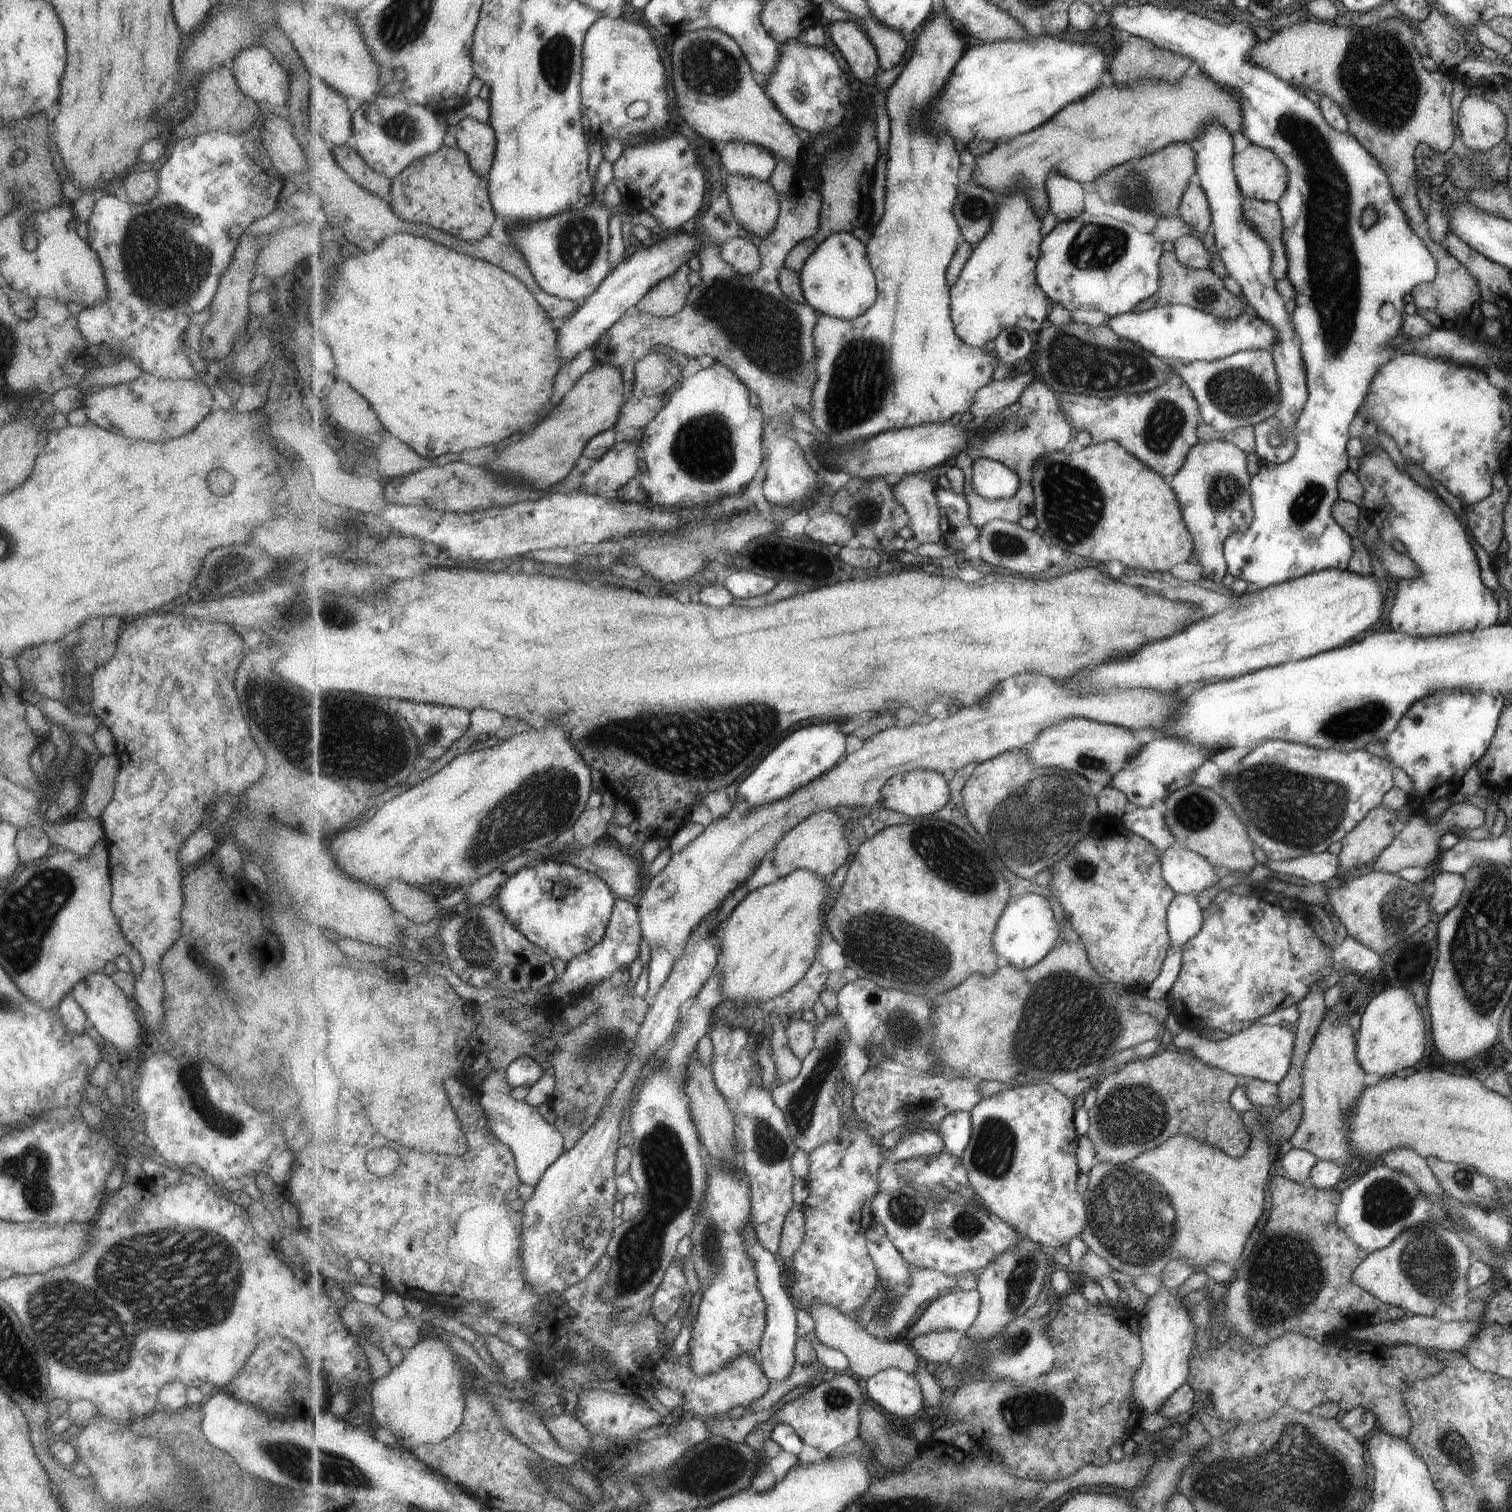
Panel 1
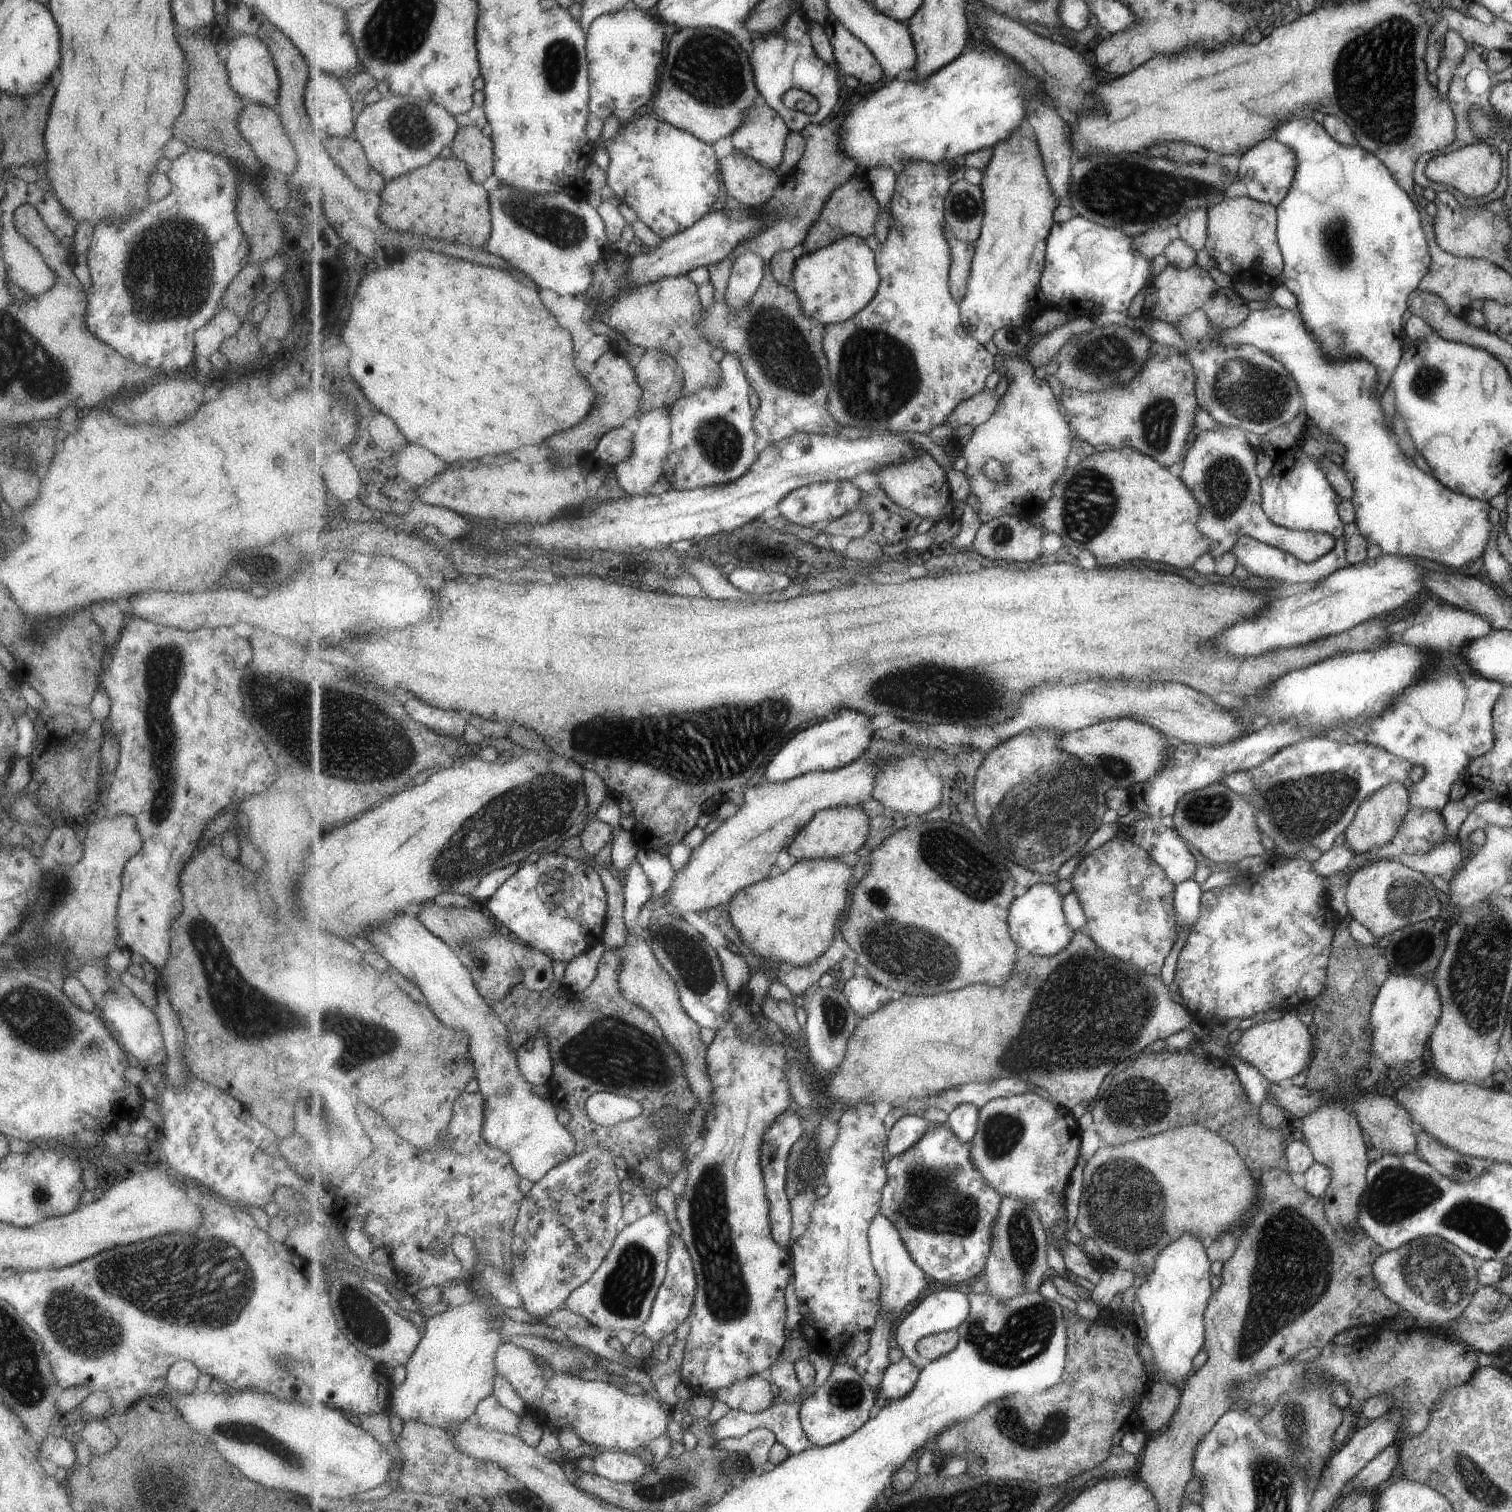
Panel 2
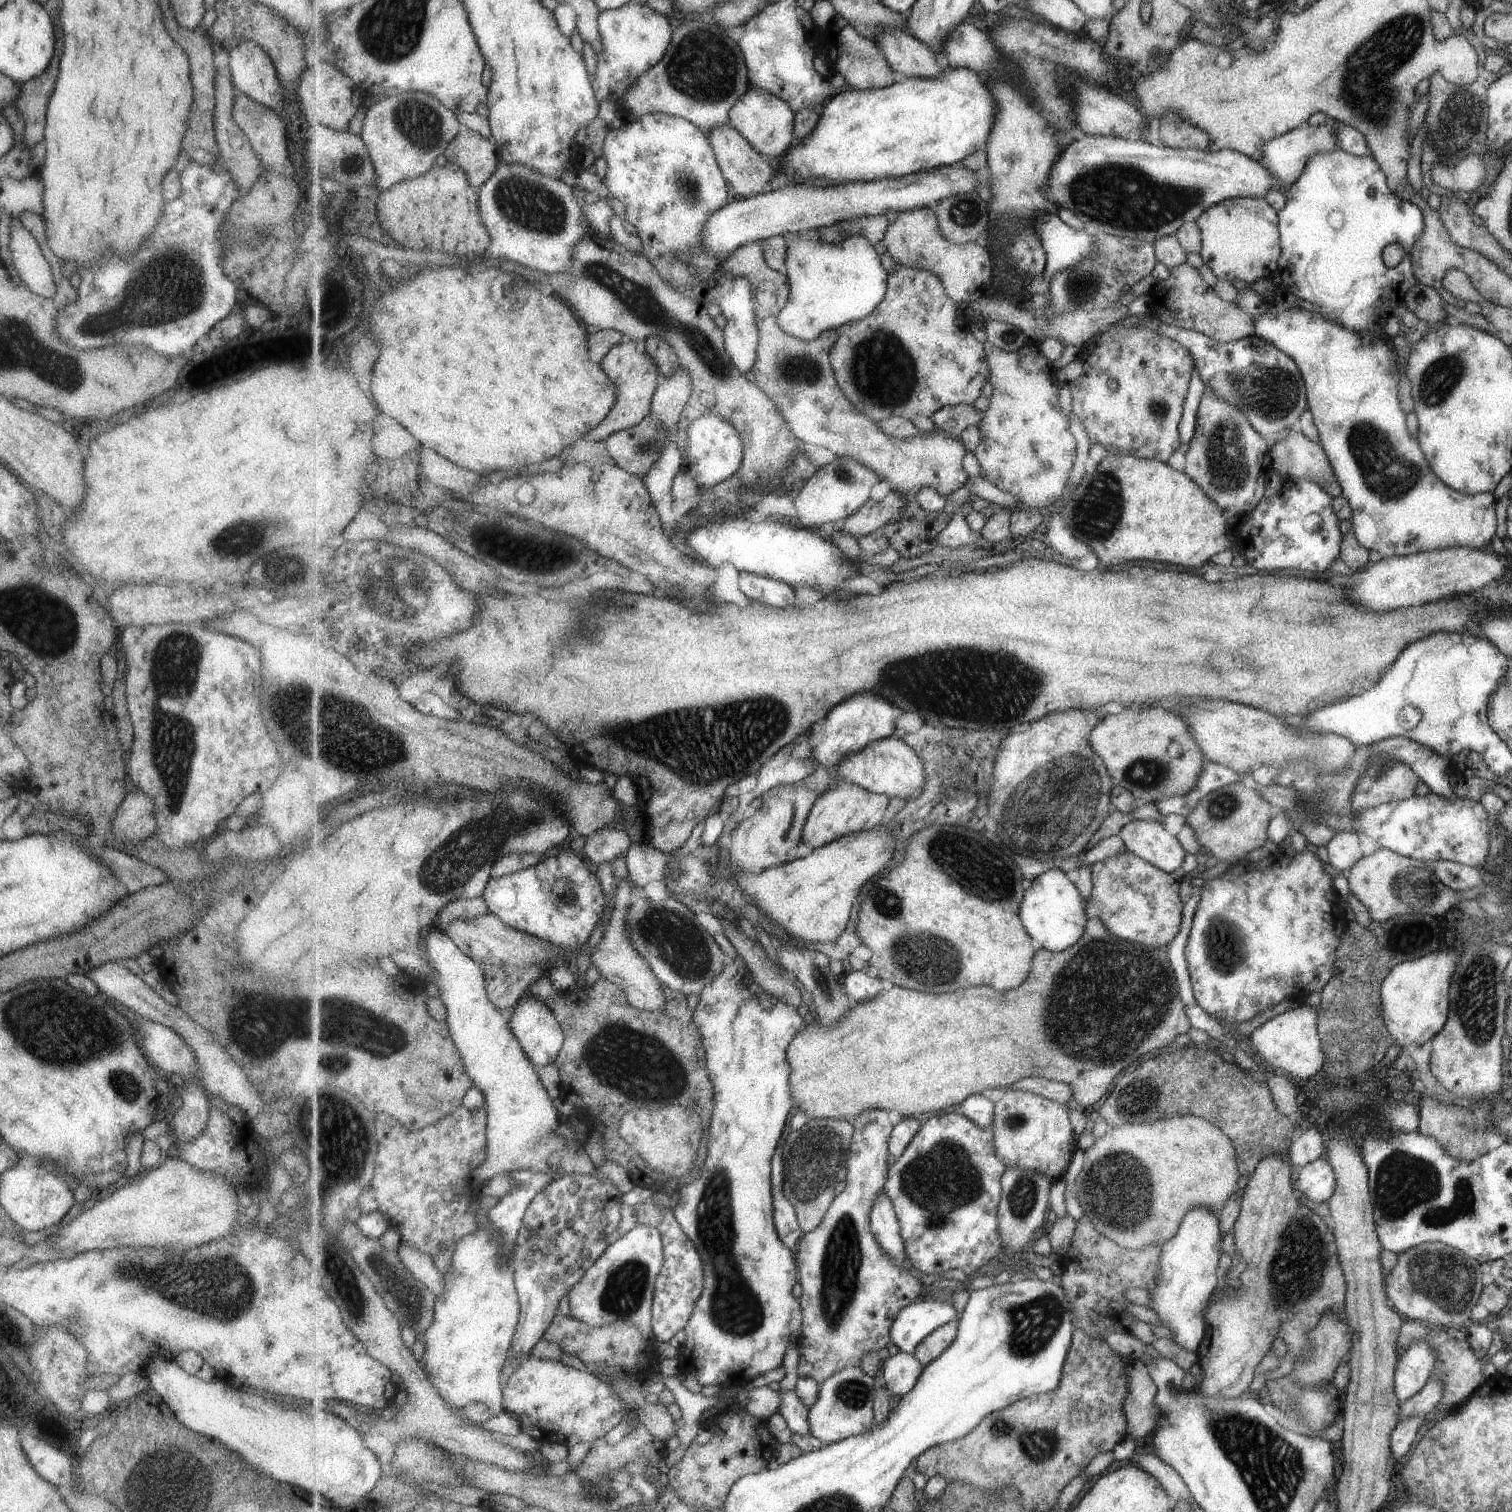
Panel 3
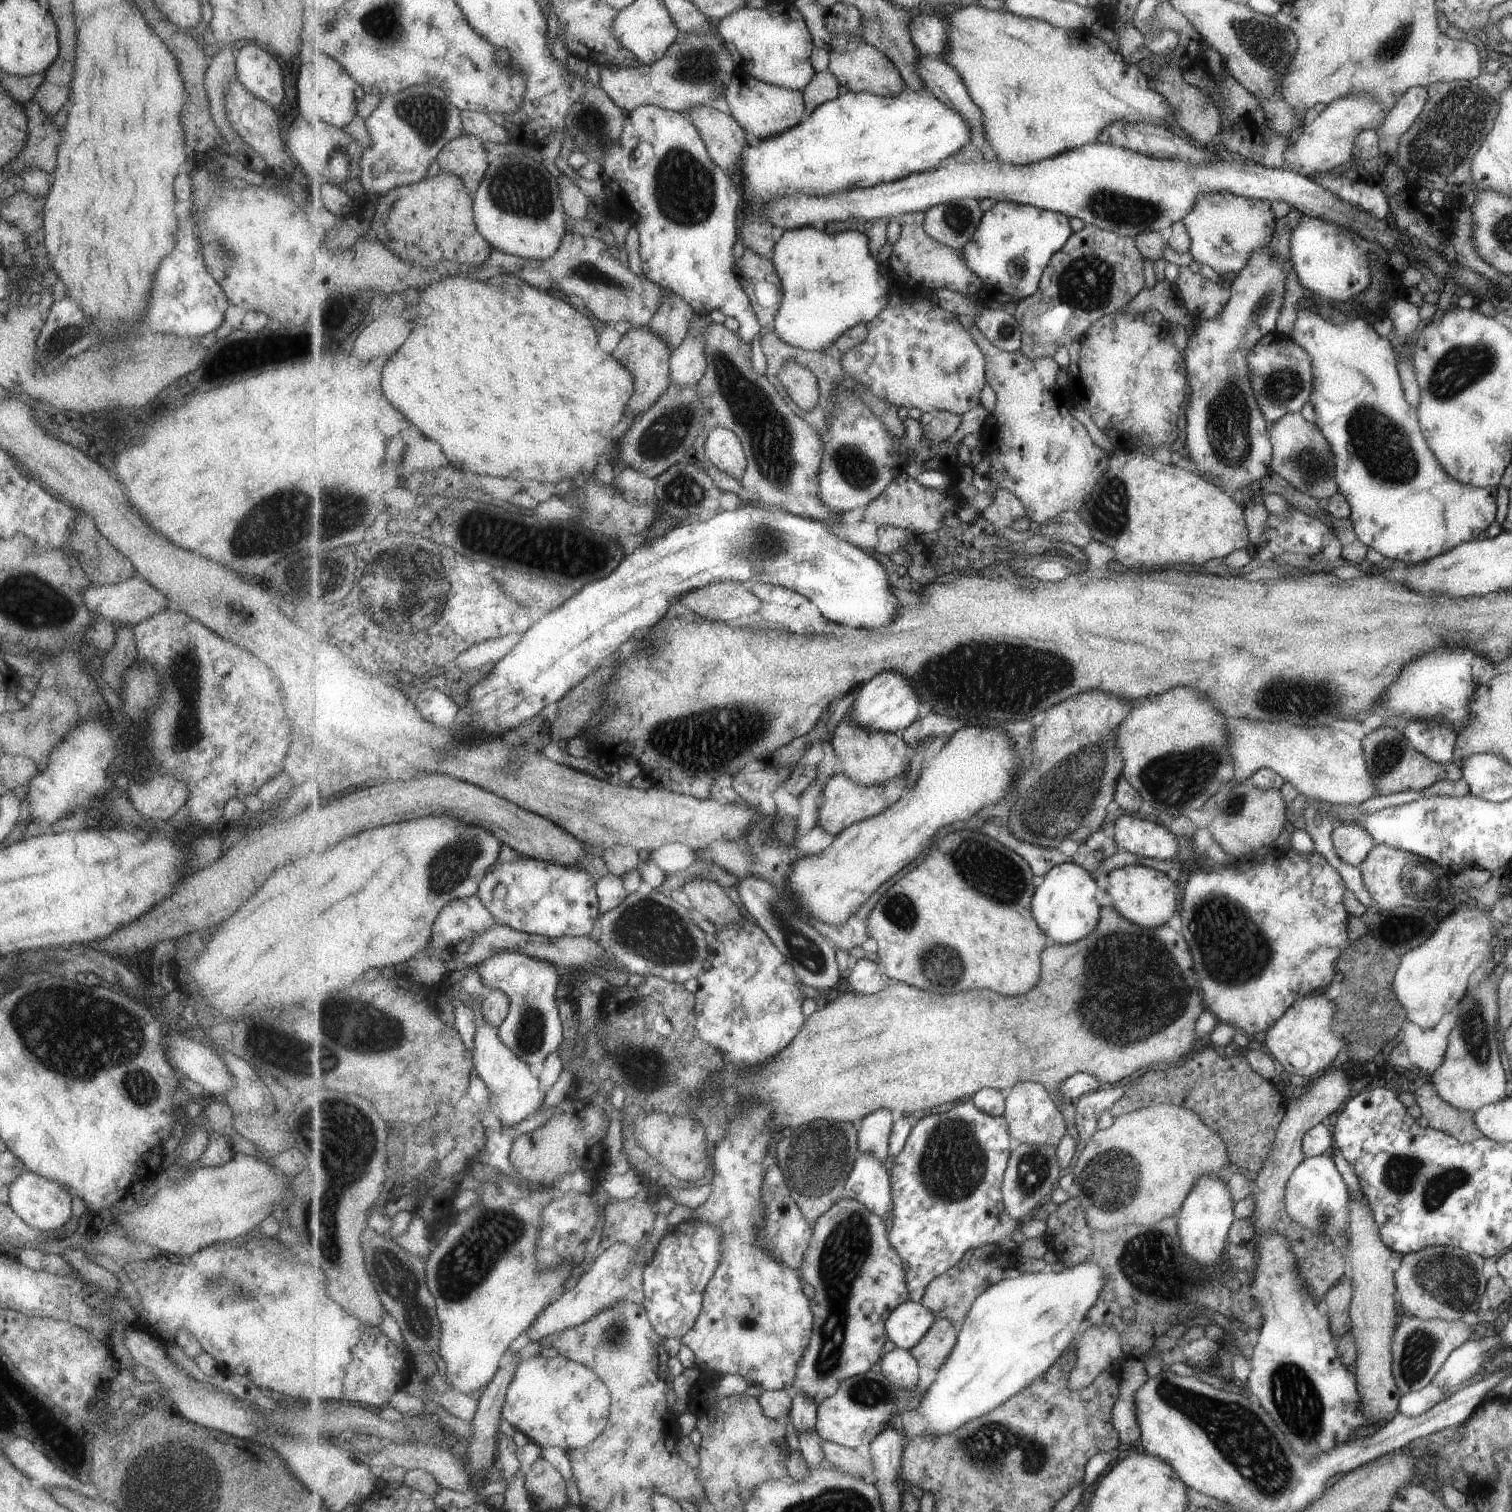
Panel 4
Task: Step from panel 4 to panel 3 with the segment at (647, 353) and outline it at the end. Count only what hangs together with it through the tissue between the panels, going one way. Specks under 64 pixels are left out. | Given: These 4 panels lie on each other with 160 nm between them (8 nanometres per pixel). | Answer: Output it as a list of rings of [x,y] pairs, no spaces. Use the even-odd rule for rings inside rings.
[[[626,339],[614,346],[603,358],[600,365],[618,386],[618,397],[607,418],[597,428],[584,436],[584,440],[593,440],[593,442],[599,442],[607,436],[610,437],[613,433],[618,433],[621,429],[634,427],[643,422],[647,415],[652,412],[654,394],[660,384],[658,364],[647,352],[637,352],[637,341],[635,339]]]

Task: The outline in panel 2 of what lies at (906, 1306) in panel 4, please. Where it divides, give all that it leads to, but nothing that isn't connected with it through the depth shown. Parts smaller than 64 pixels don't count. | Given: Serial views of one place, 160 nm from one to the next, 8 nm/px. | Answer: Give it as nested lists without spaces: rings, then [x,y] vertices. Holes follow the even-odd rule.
[[[941,1290],[927,1295],[919,1304],[902,1320],[896,1328],[896,1343],[902,1347],[907,1357],[909,1357],[919,1368],[923,1368],[926,1363],[918,1354],[918,1342],[933,1333],[950,1331],[961,1328],[963,1322],[970,1315],[970,1298],[968,1294],[963,1294],[959,1290]]]

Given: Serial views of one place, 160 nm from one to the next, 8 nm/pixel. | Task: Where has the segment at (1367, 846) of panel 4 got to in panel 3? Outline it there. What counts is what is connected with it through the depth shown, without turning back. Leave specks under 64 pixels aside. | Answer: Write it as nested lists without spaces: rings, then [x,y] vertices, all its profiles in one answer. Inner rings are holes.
[[[1337,831],[1321,852],[1325,861],[1340,872],[1346,872],[1362,857],[1355,831]]]

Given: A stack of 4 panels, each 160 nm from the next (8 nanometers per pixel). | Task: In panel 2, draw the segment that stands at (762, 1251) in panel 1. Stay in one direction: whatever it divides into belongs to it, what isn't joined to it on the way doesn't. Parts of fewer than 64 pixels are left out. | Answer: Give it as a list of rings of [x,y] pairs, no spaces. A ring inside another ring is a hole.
[[[777,1360],[766,1373],[767,1377],[780,1390],[779,1400],[794,1401],[804,1390],[799,1380],[795,1362]]]

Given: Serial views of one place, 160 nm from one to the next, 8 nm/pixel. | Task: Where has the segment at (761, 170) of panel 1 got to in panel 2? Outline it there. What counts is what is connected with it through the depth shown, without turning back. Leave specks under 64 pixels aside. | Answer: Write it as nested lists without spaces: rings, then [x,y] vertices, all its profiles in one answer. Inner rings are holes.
[[[761,100],[746,110],[743,124],[731,136],[735,151],[777,169],[783,162],[790,126],[769,103]]]

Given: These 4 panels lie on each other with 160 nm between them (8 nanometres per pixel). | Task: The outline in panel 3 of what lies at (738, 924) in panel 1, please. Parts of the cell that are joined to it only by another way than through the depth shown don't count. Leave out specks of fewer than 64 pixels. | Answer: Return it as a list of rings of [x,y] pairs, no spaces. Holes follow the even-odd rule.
[[[883,824],[871,831],[851,833],[829,844],[813,849],[809,856],[794,861],[770,867],[763,871],[737,873],[737,885],[742,894],[749,897],[752,904],[765,916],[769,916],[771,923],[779,924],[792,937],[790,940],[801,945],[813,946],[818,943],[835,942],[848,927],[856,898],[875,874],[879,874],[894,857],[897,838],[888,833]]]

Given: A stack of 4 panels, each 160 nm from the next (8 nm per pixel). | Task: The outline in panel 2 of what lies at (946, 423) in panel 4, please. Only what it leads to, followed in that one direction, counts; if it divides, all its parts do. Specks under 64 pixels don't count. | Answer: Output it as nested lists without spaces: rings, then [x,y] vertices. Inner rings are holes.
[[[985,389],[974,397],[963,401],[954,410],[951,416],[946,418],[947,424],[951,428],[959,428],[961,424],[969,424],[976,429],[980,424],[983,424],[988,418],[993,416],[996,411],[1000,399],[994,394],[992,390]]]

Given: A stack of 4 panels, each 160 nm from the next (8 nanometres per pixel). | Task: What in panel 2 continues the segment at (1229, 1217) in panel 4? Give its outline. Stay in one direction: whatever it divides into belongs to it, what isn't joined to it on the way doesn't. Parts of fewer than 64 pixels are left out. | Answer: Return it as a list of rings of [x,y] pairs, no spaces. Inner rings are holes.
[[[1183,1233],[1177,1240],[1170,1242],[1155,1258],[1151,1270],[1146,1274],[1145,1281],[1135,1290],[1134,1298],[1141,1305],[1141,1318],[1145,1322],[1145,1338],[1150,1346],[1152,1361],[1156,1366],[1153,1379],[1156,1386],[1175,1384],[1191,1370],[1191,1358],[1199,1352],[1203,1344],[1203,1310],[1206,1310],[1207,1298],[1211,1294],[1209,1286],[1209,1255],[1206,1253],[1206,1244],[1191,1233]]]

